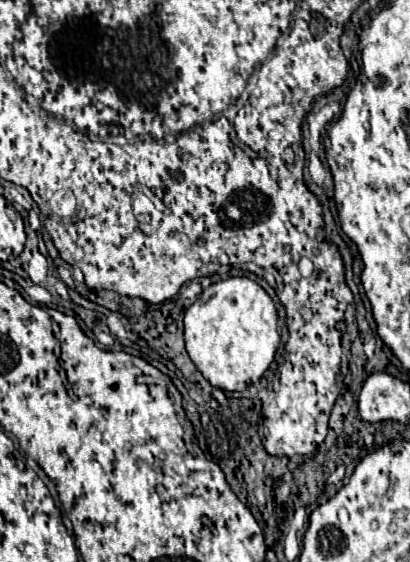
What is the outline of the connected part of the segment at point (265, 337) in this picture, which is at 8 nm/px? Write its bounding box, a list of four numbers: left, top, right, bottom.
[185,277,279,391]

